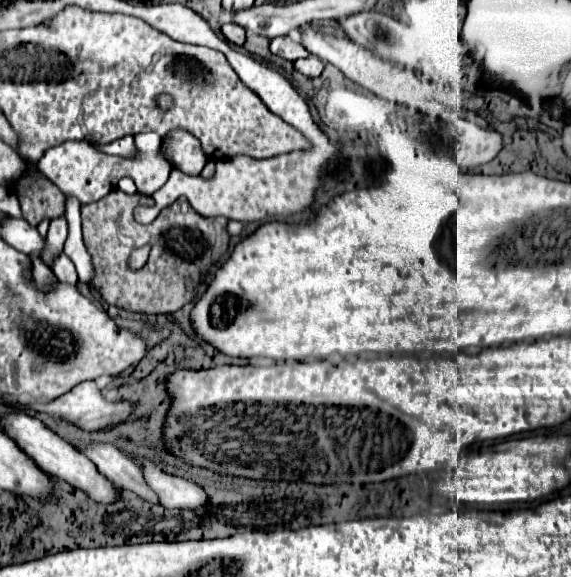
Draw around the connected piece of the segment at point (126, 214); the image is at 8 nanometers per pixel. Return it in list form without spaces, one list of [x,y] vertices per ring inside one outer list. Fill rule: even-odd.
[[[114,189],[104,199],[82,207],[84,243],[86,243],[88,253],[92,255],[92,263],[96,269],[96,277],[92,283],[96,289],[100,289],[102,297],[112,305],[118,305],[118,307],[124,307],[130,311],[138,311],[138,313],[152,313],[152,315],[174,313],[198,297],[204,275],[208,273],[210,265],[218,263],[220,255],[224,255],[228,251],[228,245],[230,245],[230,233],[226,229],[228,219],[224,219],[224,217],[214,217],[214,219],[202,217],[190,207],[188,199],[178,199],[170,207],[164,207],[152,225],[140,225],[140,223],[136,223],[134,215],[132,215],[138,205],[152,207],[154,199],[140,195],[140,193],[126,195],[120,189]],[[146,243],[152,245],[148,263],[142,269],[130,269],[128,261],[130,261],[132,251],[146,245]]]

